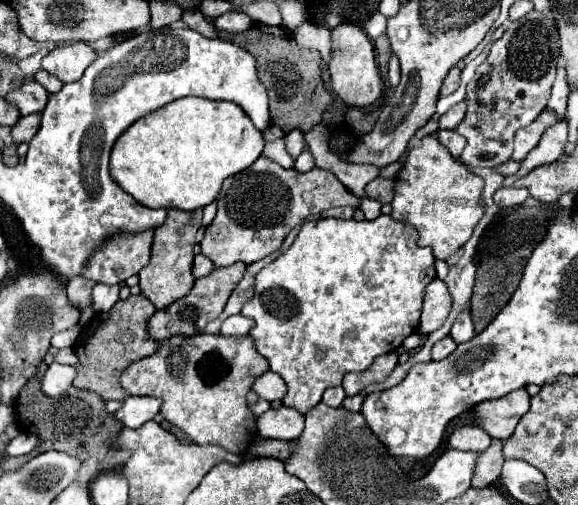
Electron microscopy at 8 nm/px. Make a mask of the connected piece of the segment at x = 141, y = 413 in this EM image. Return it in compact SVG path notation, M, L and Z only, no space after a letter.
M127 397L123 401L123 407L115 413L115 417L131 429L141 427L143 423L147 423L149 419L153 419L159 409L161 409L163 401L157 397Z

